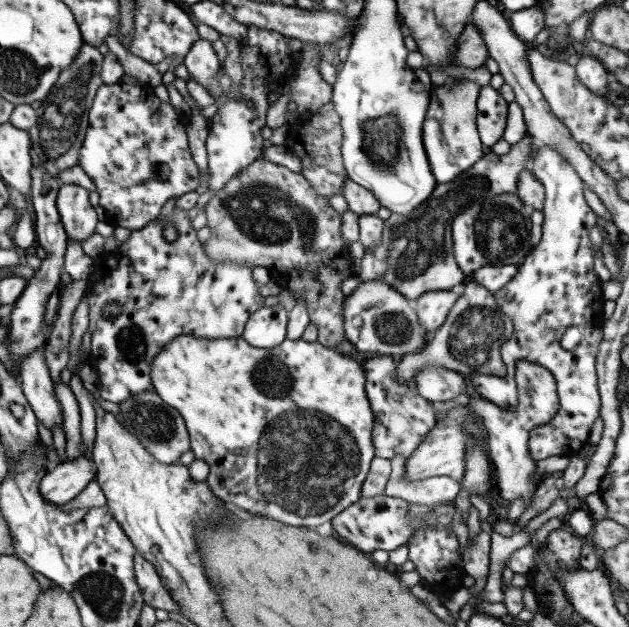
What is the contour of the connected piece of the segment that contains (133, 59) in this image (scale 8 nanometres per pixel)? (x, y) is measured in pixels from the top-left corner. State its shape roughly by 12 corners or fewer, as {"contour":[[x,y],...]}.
{"contour":[[113,34],[104,43],[127,75],[153,87],[163,84],[162,66],[131,55]]}

